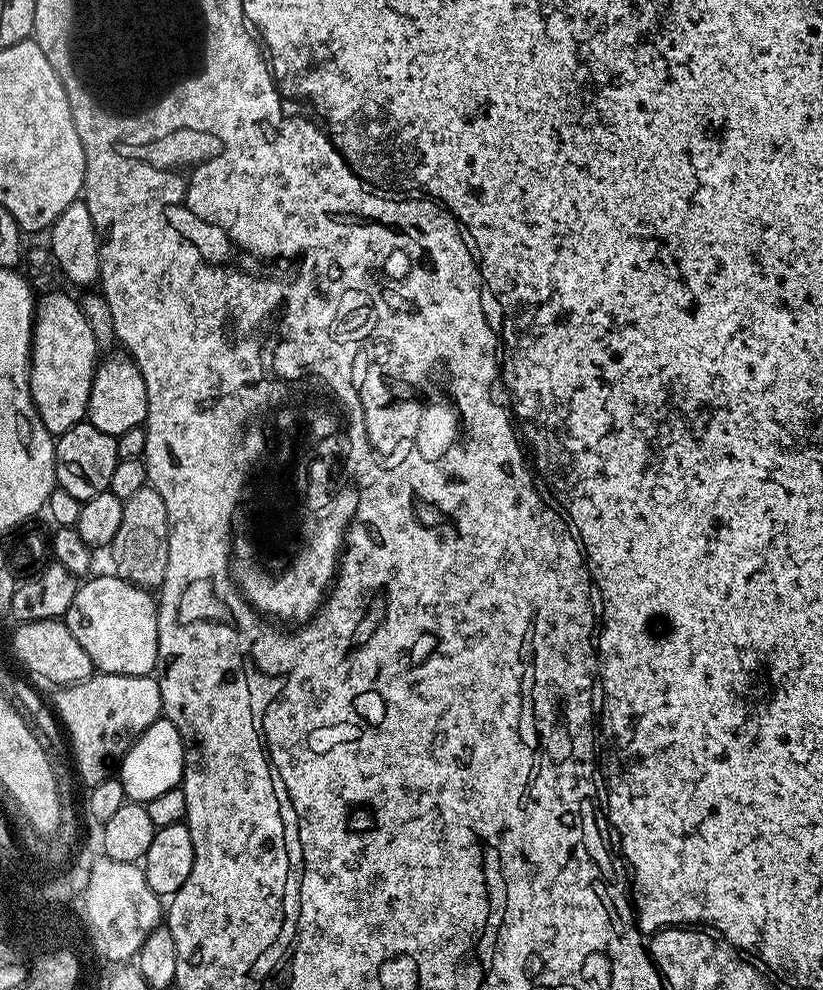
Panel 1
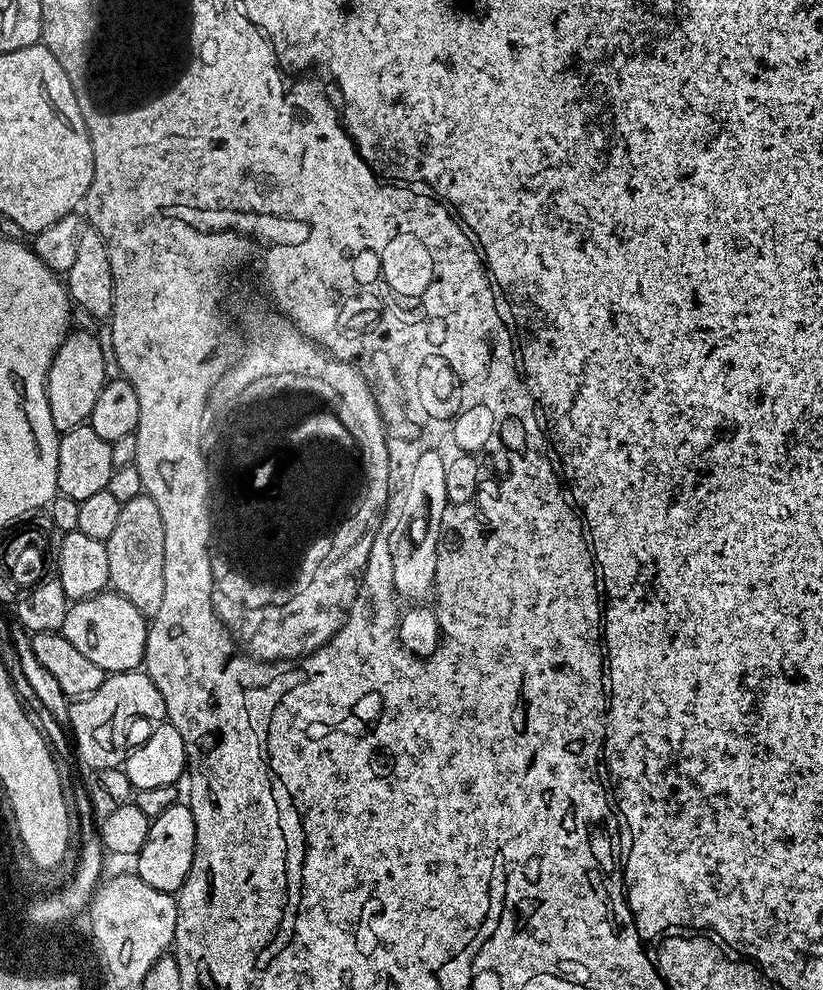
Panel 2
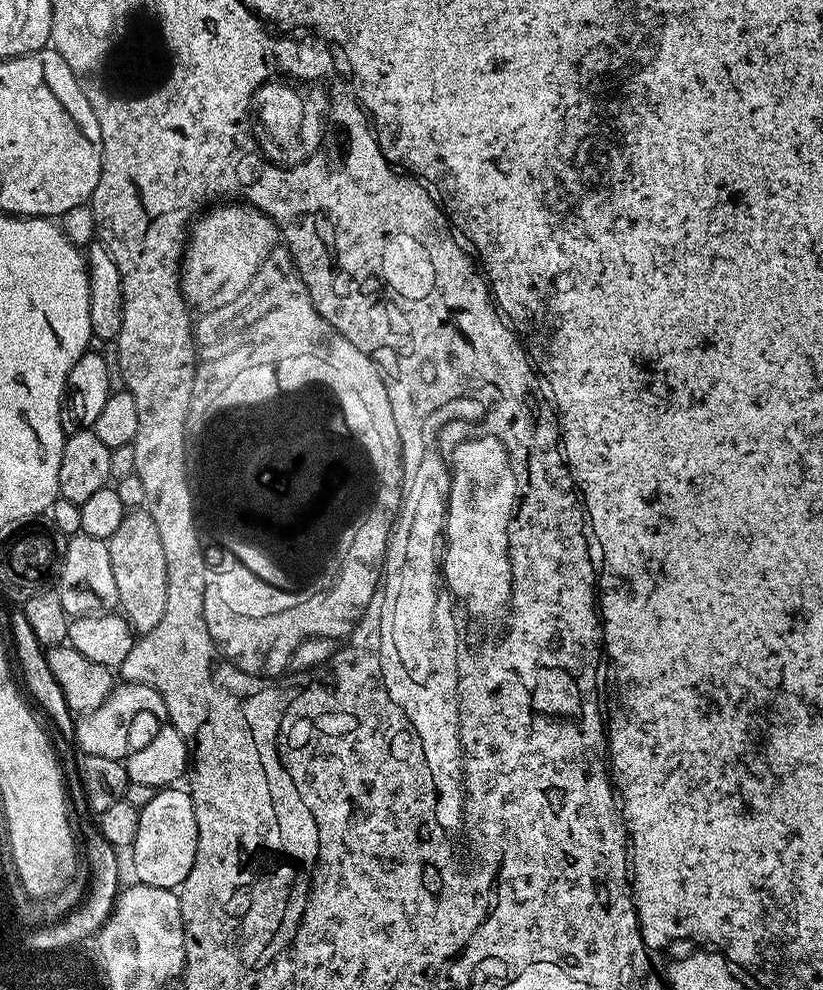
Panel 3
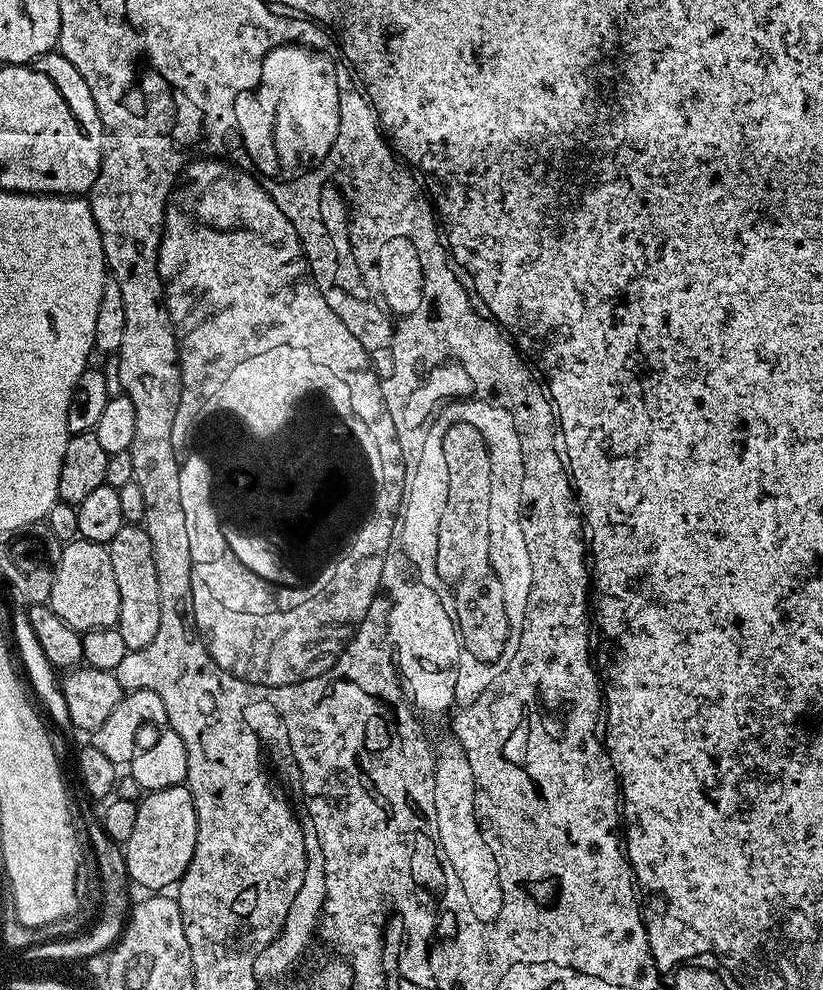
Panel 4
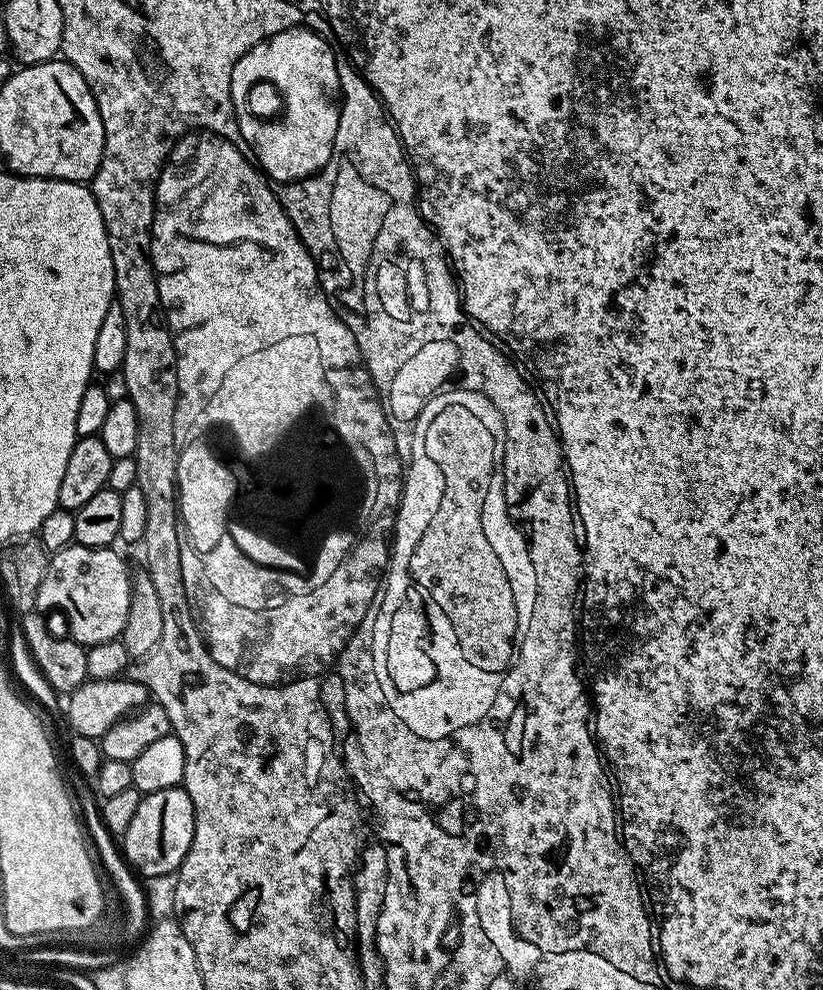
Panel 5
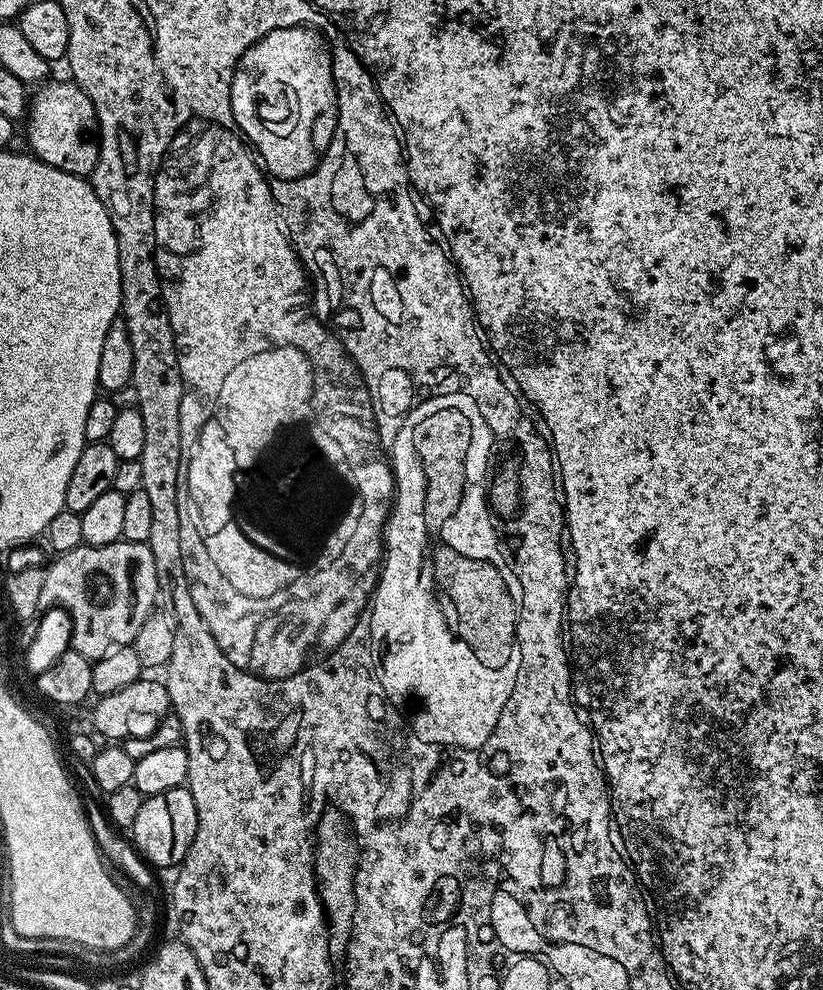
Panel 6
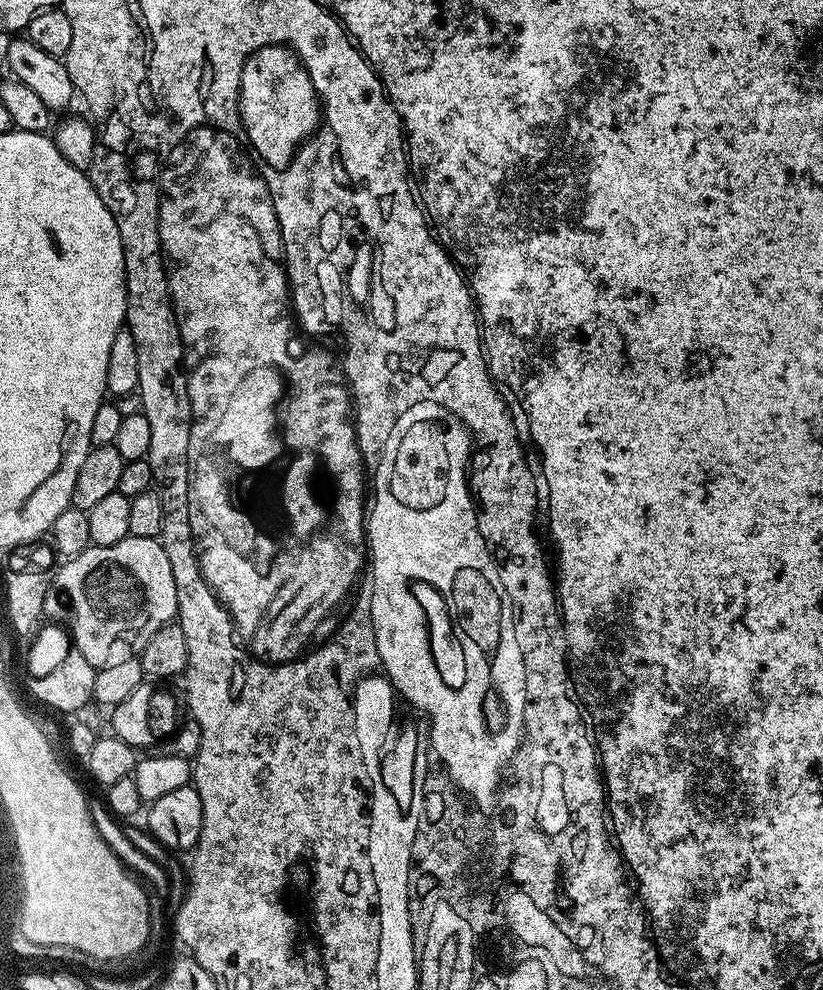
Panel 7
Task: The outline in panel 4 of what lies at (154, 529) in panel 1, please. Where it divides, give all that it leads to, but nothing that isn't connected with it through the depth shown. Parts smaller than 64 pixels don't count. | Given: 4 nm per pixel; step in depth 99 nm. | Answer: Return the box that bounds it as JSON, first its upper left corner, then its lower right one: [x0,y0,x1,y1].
[106,524,162,653]

